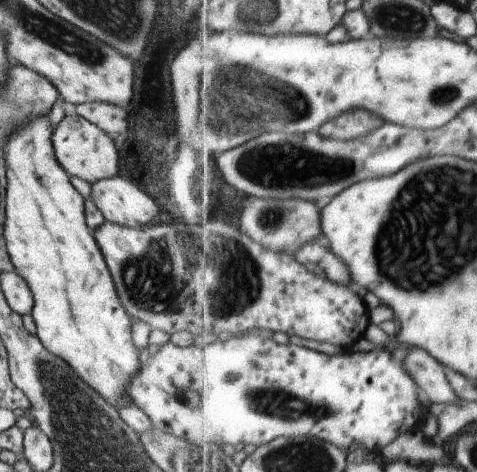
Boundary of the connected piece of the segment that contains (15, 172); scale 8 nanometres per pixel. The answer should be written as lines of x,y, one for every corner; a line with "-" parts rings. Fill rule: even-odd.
40,116
40,118
34,118
32,122
26,122
24,126
20,126
20,130
16,130
16,134
12,134
12,138
8,138
8,142
4,144
4,158
6,158
6,194
5,194
5,221
3,237
5,238
7,252
10,260
16,271
30,287
33,294
34,306
31,310
32,318
36,325
36,336
40,339
40,342
58,358
64,358
64,362
68,362
68,366
90,386
94,388
108,404
112,406
123,405
125,401
122,400
122,396
126,398
126,386
134,380
134,376
138,374
140,370
140,360
138,360
138,350
132,342
132,332
130,332
130,316
128,312
124,310
118,294
116,294
116,286
112,282
112,276
106,268
106,262
104,262
104,255
100,252
100,247
96,244
96,239
91,233
91,230
86,224
86,211
84,200
85,197
72,186
70,182
70,175
60,166
60,163
56,160
54,152
54,145
52,142
52,134
54,128
50,124
47,116

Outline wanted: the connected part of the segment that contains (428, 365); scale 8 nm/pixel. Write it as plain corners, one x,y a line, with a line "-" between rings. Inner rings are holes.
418,346
410,347
406,358
404,358
404,366
408,367
412,376
419,382
426,401
432,406
436,404
450,404
450,402
460,402
460,394
454,390
448,374
446,374
445,364
442,364
431,352

